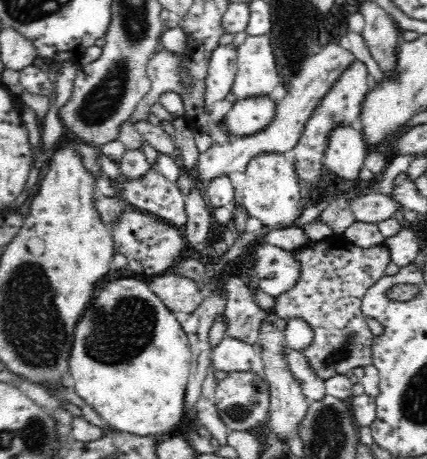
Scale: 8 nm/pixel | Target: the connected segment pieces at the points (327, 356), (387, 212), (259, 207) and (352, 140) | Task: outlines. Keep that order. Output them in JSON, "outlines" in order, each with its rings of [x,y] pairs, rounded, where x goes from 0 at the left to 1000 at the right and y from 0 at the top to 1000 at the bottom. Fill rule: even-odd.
{"outlines":[[[[773,510],[759,521],[733,525],[724,536],[679,549],[684,564],[700,575],[698,603],[679,632],[644,647],[642,682],[656,704],[679,691],[703,691],[721,699],[735,717],[735,745],[712,763],[740,817],[763,828],[785,815],[822,815],[827,802],[855,800],[869,793],[871,723],[848,684],[845,662],[857,634],[904,599],[904,580],[916,569],[913,547],[904,536],[848,542],[796,510]]],[[[899,420],[848,423],[824,436],[822,462],[838,484],[885,488],[895,479],[913,479],[937,462],[939,444],[916,425]]],[[[618,331],[595,340],[574,368],[576,397],[567,444],[581,468],[642,497],[663,499],[679,492],[717,442],[684,346],[670,344],[665,333]]],[[[799,277],[775,294],[756,355],[787,386],[836,399],[862,336],[841,279]]]]}

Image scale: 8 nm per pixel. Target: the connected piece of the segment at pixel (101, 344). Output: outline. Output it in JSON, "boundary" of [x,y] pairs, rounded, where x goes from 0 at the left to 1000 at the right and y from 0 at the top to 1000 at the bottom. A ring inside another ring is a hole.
{"boundary":[[[286,603],[272,610],[258,610],[253,619],[230,619],[230,636],[211,649],[211,658],[197,671],[197,684],[183,697],[183,710],[173,710],[173,745],[164,763],[164,784],[159,784],[159,806],[173,824],[173,847],[183,863],[194,867],[227,902],[244,911],[272,939],[304,941],[321,948],[377,948],[393,946],[400,937],[415,932],[422,913],[431,906],[429,885],[436,858],[438,832],[445,819],[447,802],[447,763],[438,728],[431,723],[424,704],[407,691],[407,682],[389,669],[379,651],[351,630],[347,617],[314,603]]]}

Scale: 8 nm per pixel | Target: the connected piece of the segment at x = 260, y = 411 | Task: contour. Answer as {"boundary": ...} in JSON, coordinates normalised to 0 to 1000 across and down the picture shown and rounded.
{"boundary":[[[600,808],[536,810],[529,824],[513,828],[506,845],[504,878],[513,904],[536,937],[597,939],[600,928],[623,922],[632,902],[632,841],[628,830]]]}

